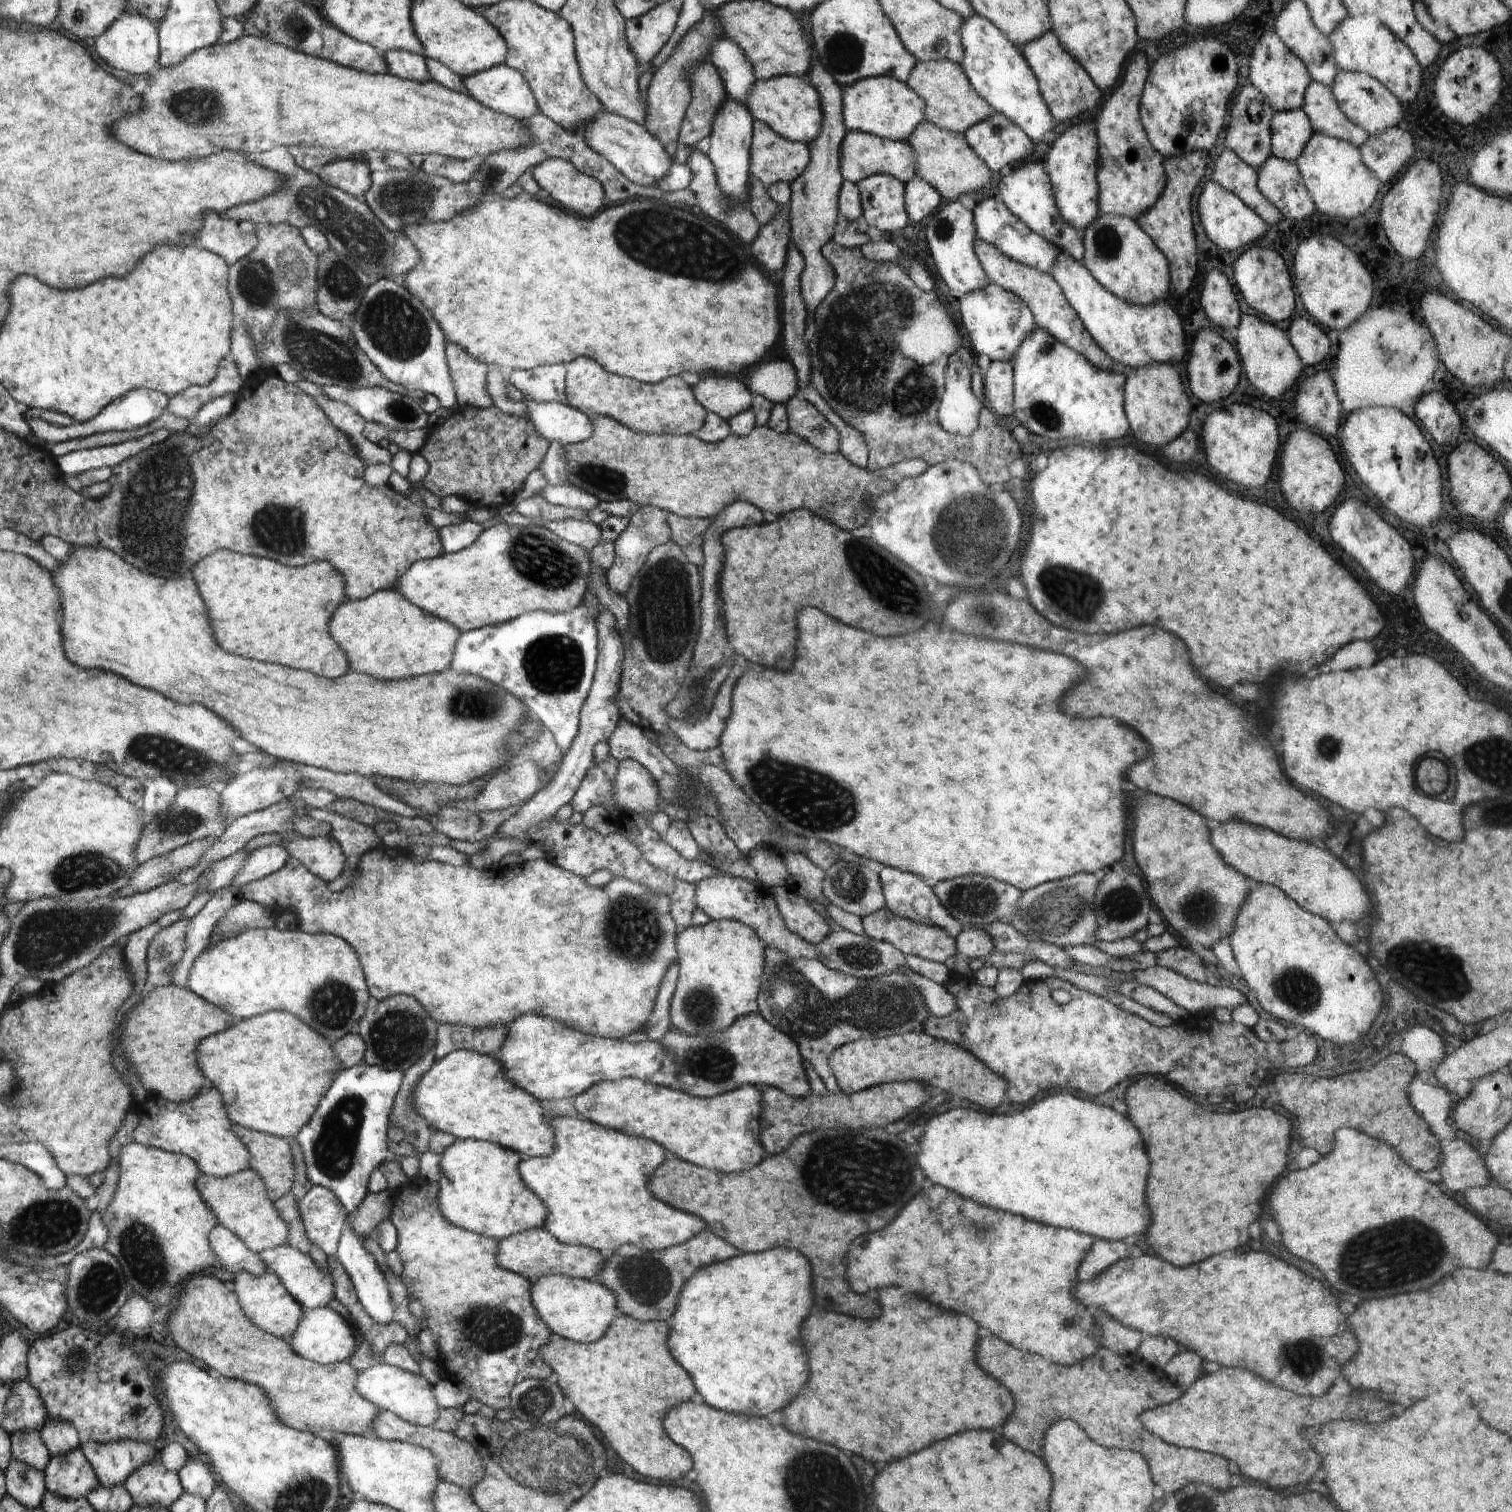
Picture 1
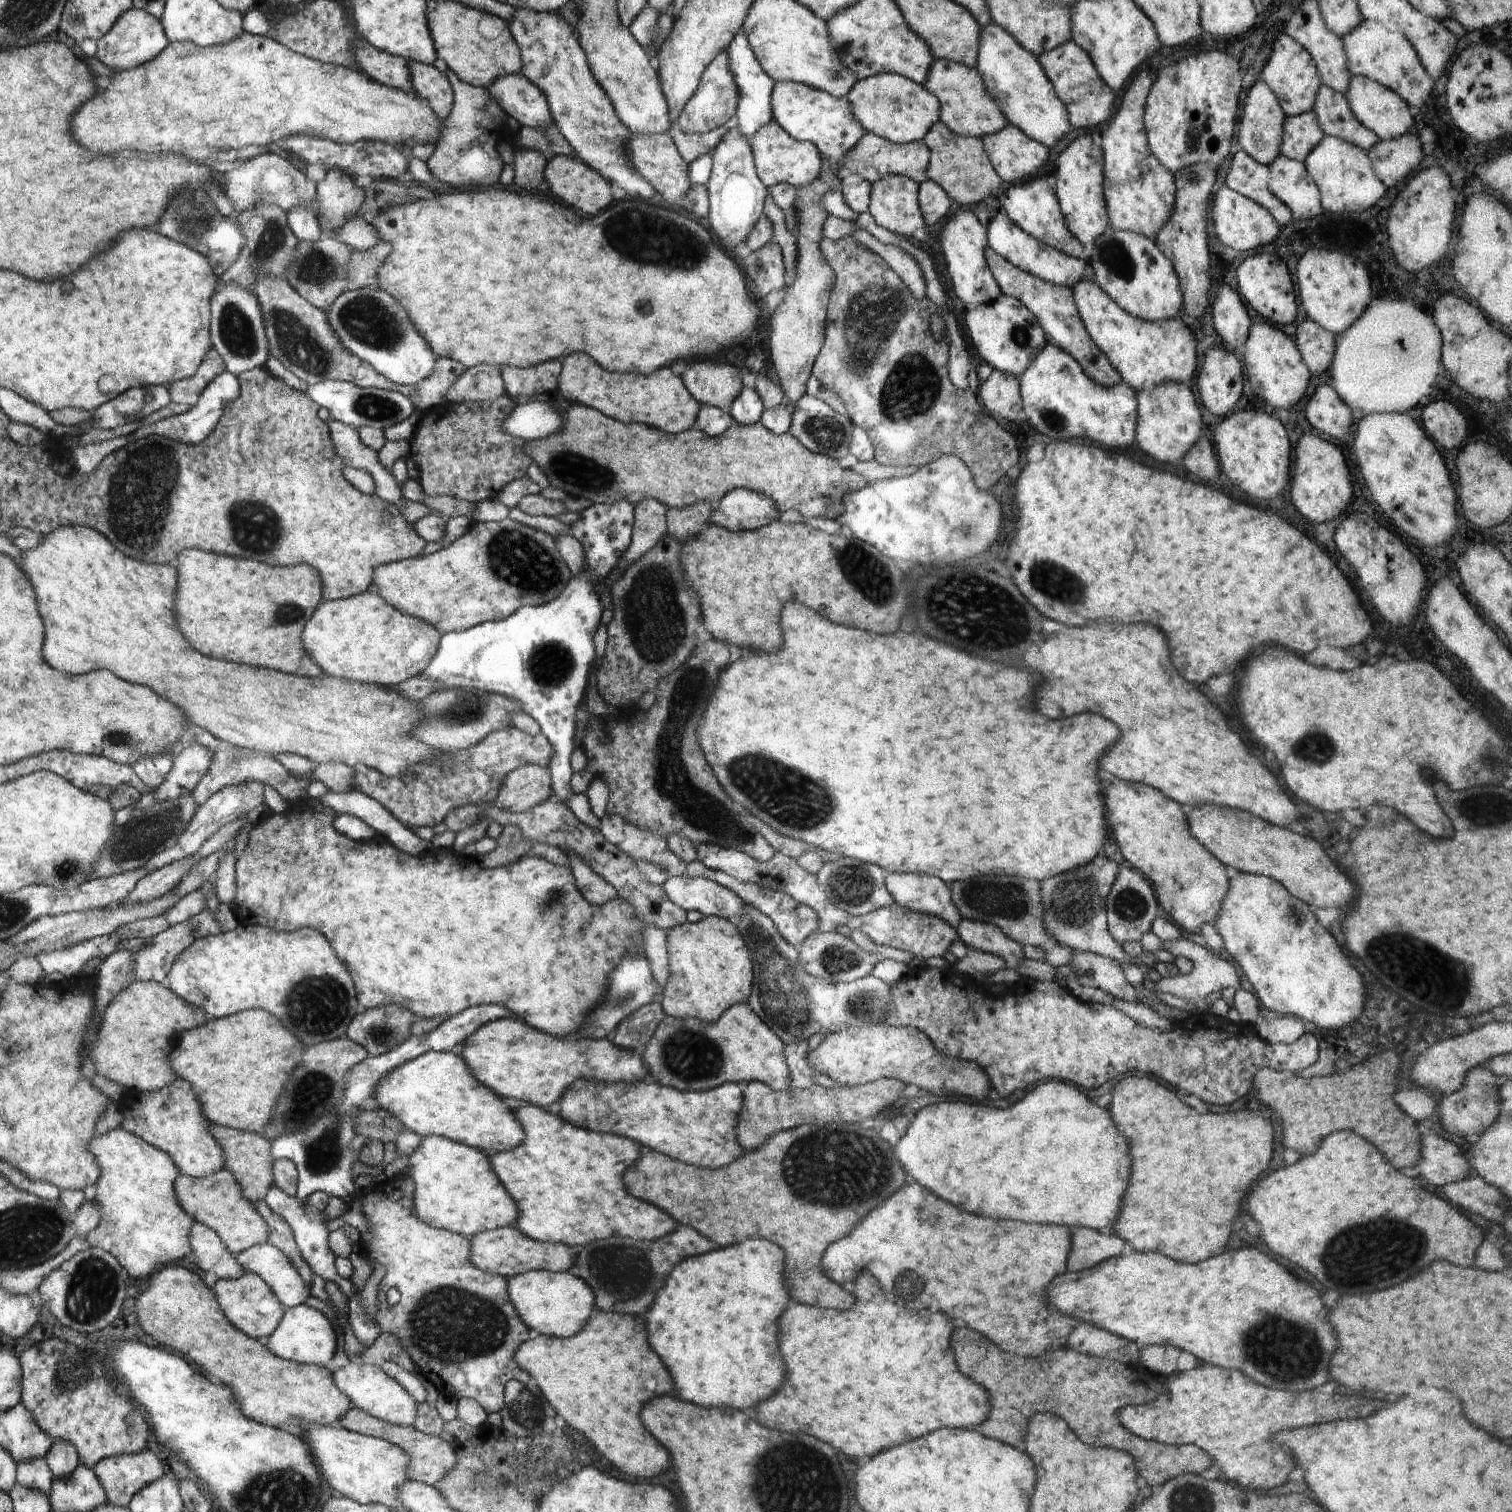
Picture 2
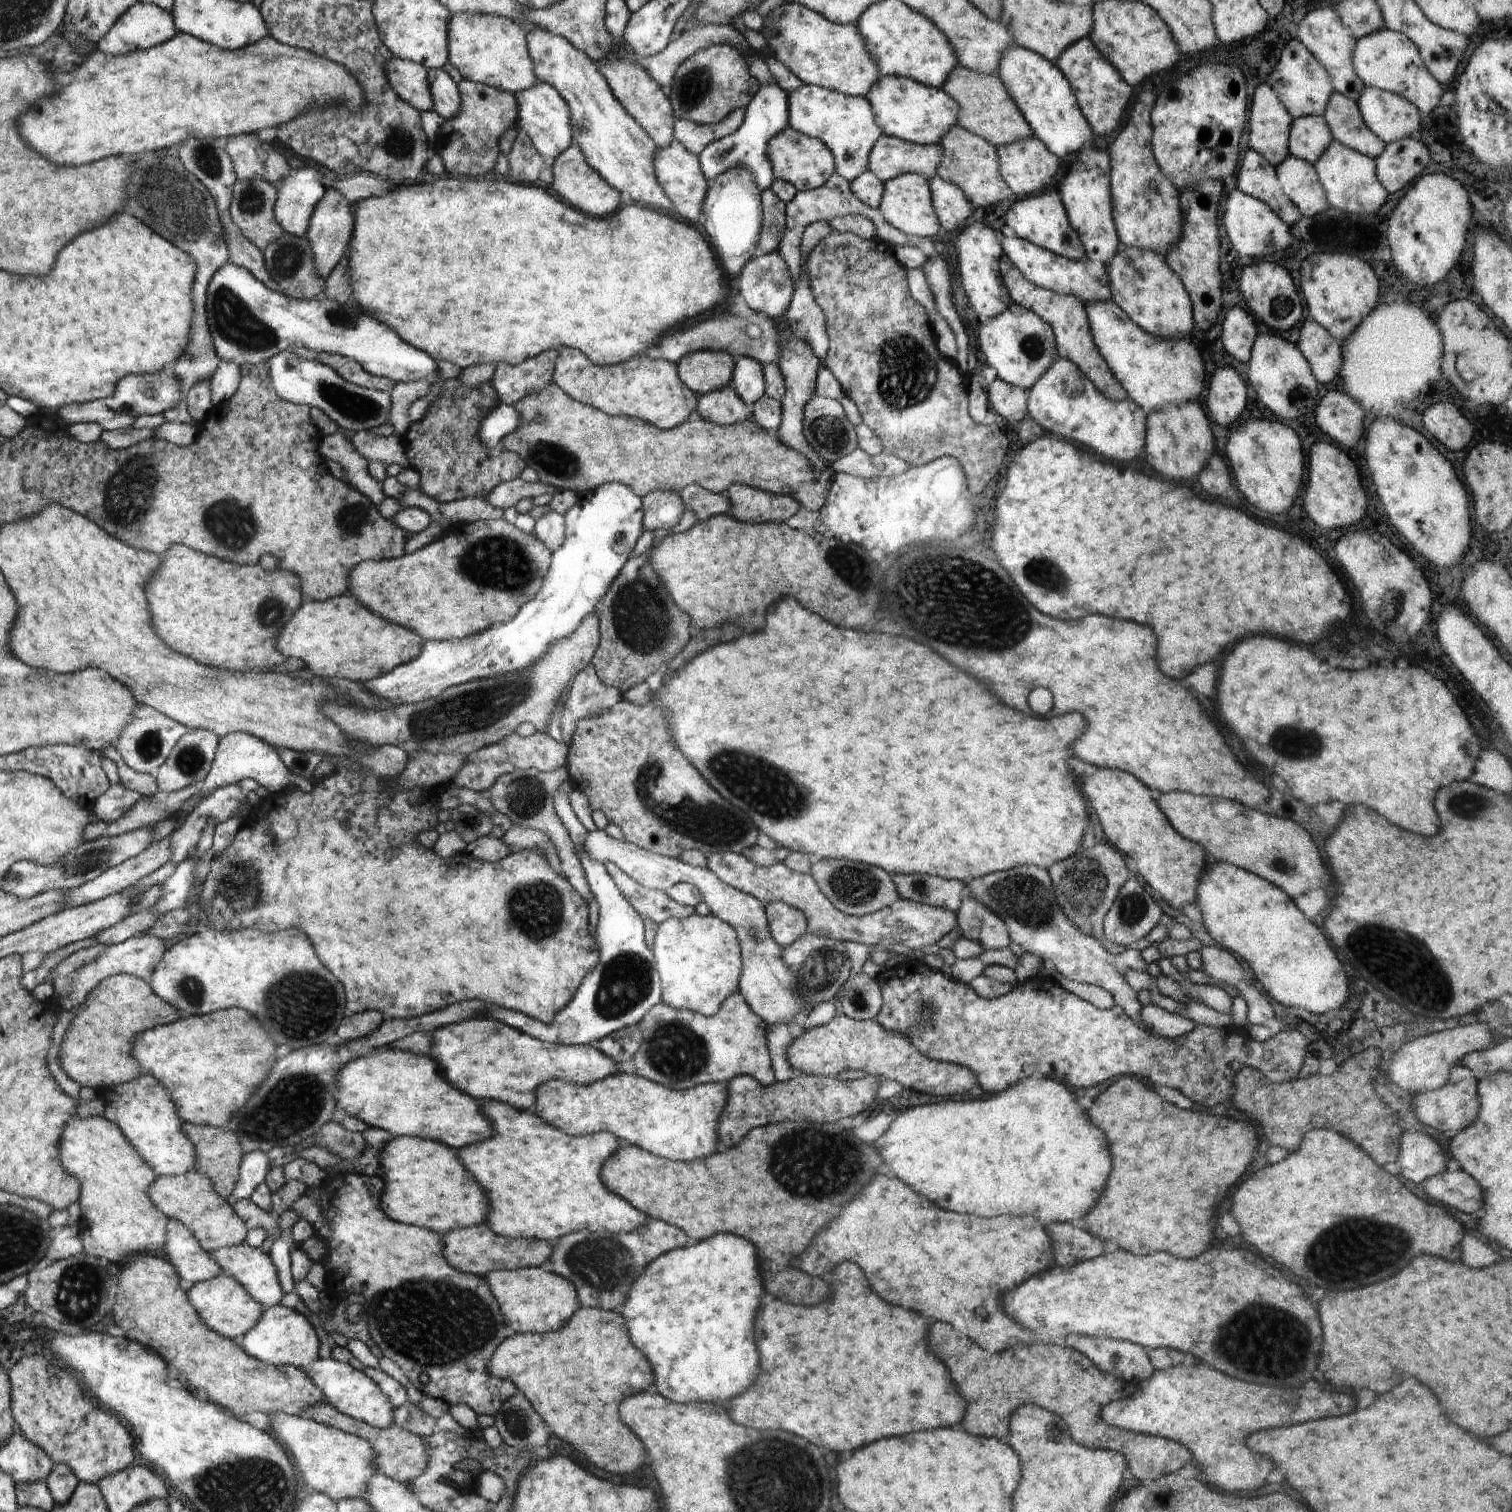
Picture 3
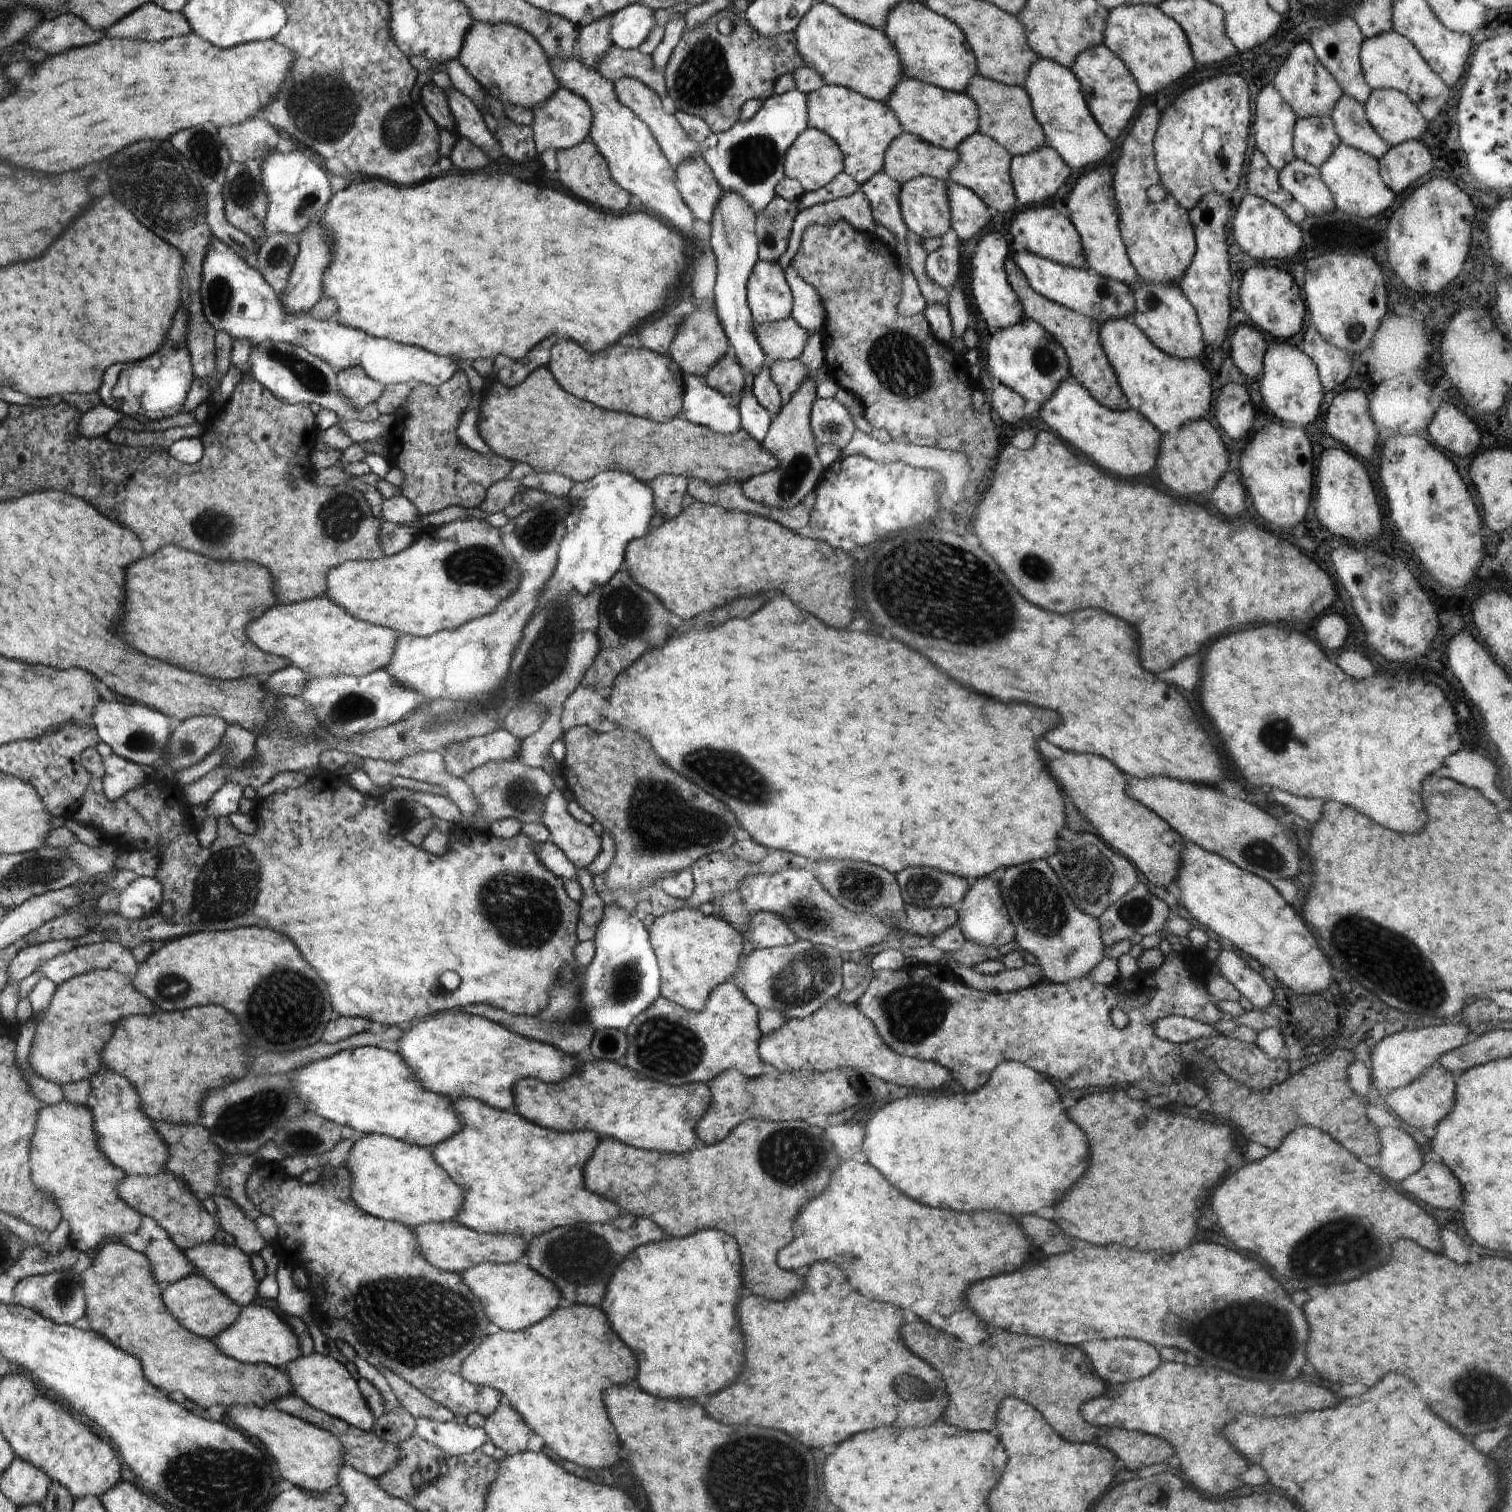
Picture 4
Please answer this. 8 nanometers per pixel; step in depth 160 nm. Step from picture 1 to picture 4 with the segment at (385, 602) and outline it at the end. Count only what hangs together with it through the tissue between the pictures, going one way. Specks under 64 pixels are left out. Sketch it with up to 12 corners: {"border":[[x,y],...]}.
{"border":[[326,594],[249,624],[311,677],[385,669],[398,634]]}

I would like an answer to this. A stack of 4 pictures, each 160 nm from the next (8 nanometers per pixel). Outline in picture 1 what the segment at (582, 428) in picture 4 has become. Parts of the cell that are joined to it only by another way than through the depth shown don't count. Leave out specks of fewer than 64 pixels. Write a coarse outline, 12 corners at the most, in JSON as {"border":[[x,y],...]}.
{"border":[[609,416],[566,445],[601,501],[717,517],[744,501],[864,526],[896,484],[756,425],[720,442]]}

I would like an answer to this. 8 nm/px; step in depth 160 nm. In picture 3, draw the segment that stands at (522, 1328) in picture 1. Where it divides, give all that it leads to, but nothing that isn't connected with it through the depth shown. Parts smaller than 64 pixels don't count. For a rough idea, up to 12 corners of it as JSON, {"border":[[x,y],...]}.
{"border":[[382,1177],[304,1196],[332,1230],[324,1293],[365,1298],[379,1352],[426,1397],[495,1417],[507,1339],[483,1277],[381,1208]]}

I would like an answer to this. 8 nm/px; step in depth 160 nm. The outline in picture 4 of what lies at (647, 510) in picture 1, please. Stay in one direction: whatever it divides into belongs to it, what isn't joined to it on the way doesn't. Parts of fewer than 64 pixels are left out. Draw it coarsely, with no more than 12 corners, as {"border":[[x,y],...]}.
{"border":[[658,475],[648,484],[664,521],[683,511],[689,480]]}

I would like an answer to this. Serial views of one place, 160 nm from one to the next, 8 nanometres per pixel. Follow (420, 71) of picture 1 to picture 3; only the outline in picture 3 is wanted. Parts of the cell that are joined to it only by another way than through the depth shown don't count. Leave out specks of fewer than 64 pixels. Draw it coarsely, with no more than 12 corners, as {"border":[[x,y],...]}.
{"border":[[430,69],[434,111],[449,124],[463,111],[460,86]]}

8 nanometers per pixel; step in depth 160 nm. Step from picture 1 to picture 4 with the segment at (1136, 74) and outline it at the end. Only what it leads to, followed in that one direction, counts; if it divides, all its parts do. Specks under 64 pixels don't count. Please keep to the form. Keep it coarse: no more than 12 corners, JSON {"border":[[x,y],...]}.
{"border":[[1144,106],[1113,170],[1119,229],[1142,282],[1179,286],[1196,252],[1187,211],[1161,185]]}

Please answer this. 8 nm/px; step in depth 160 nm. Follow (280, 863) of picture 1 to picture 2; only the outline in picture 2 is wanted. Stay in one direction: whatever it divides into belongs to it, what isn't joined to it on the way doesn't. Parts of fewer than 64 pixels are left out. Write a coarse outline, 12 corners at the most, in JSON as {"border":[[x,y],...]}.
{"border":[[210,877],[163,913],[171,925],[188,921],[207,908],[216,894]]}

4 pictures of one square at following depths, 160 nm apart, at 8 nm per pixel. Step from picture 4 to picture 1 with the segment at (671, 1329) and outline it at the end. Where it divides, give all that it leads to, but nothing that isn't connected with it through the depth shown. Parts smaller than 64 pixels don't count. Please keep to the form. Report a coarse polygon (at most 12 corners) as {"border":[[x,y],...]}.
{"border":[[772,1248],[686,1281],[670,1352],[707,1405],[806,1386],[810,1261]]}

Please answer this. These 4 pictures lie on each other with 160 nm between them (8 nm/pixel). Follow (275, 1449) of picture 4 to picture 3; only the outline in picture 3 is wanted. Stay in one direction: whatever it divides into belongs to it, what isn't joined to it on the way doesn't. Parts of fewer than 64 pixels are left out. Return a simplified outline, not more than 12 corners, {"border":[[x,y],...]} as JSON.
{"border":[[268,1414],[310,1491],[362,1499],[377,1472],[364,1438]]}

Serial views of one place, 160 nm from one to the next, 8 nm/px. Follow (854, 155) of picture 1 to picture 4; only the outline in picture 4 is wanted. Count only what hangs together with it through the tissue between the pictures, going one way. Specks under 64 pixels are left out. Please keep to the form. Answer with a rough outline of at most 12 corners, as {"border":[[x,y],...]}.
{"border":[[902,132],[882,171],[899,183],[920,175],[946,181],[956,149]]}

